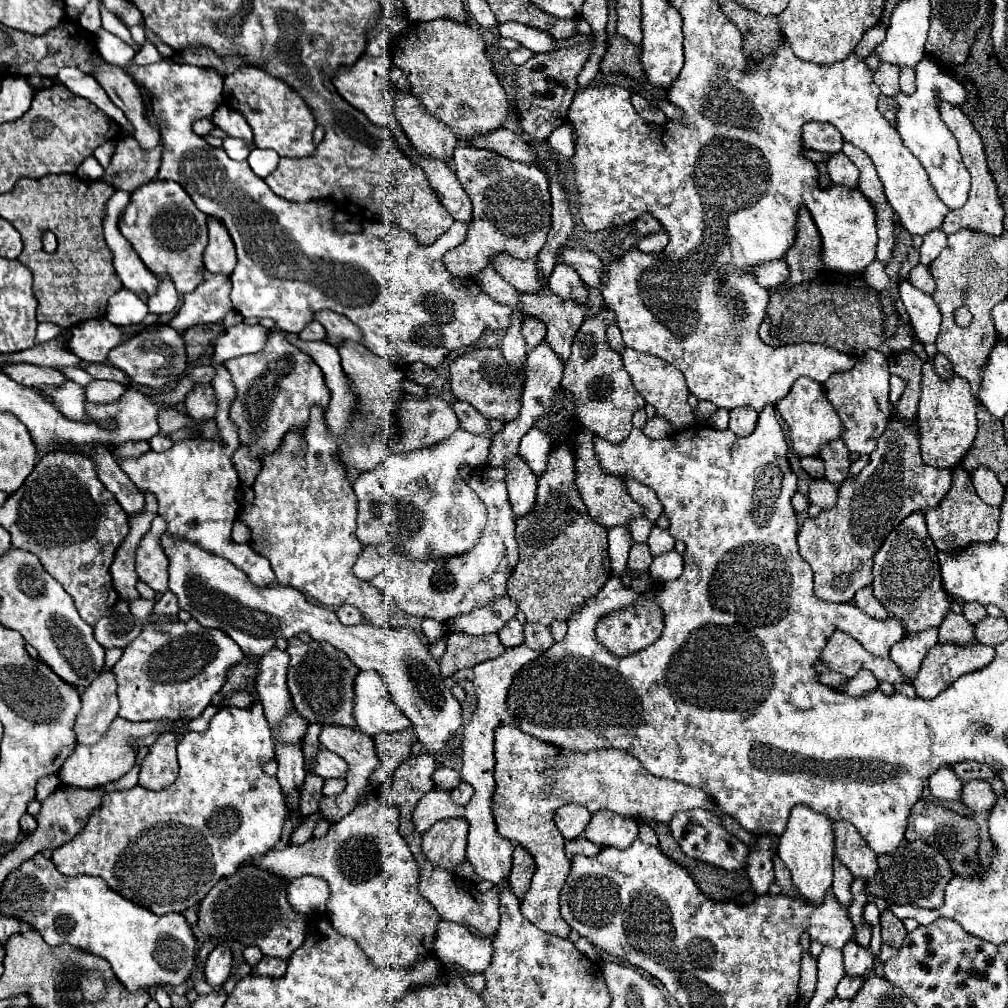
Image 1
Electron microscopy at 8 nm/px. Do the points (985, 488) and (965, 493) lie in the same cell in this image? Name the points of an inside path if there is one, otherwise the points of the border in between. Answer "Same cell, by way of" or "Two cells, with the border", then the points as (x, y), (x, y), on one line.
Two cells, with the border (971, 475), (971, 482), (975, 487), (977, 496), (982, 498), (985, 504), (999, 507)

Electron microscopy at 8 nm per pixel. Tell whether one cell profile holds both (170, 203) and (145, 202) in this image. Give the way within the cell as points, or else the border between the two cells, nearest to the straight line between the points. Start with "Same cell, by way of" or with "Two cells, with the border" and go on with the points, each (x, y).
Same cell, by way of (157, 209)

